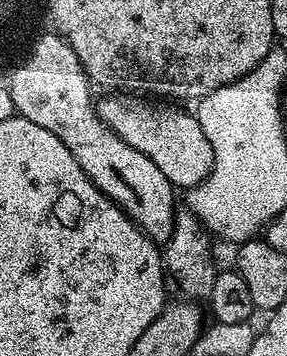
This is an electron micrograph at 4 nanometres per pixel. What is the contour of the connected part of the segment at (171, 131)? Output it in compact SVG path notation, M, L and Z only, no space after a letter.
M122 91L103 95L100 101L98 98L97 108L99 118L121 139L125 139L129 147L153 159L153 163L157 163L165 179L169 179L176 190L189 190L209 175L213 167L213 147L209 147L209 139L205 139L205 131L201 131L201 123L194 112L186 113L183 110L186 108Z

